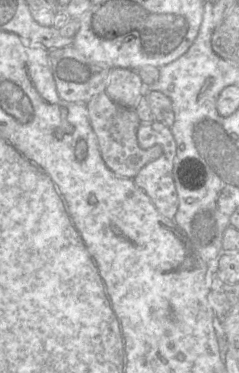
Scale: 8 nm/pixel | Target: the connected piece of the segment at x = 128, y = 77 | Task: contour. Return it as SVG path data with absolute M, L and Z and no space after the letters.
M112 68L105 92L115 103L126 108L135 108L146 92L146 86L135 70Z

